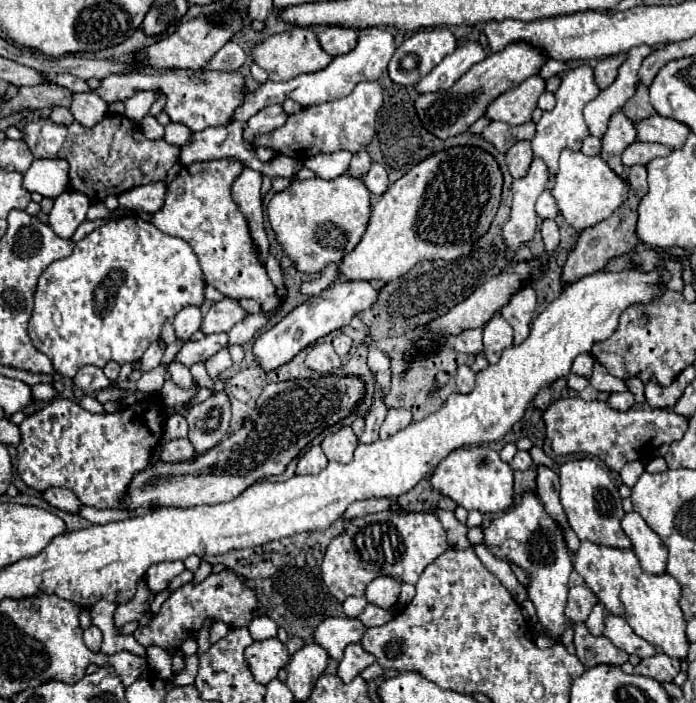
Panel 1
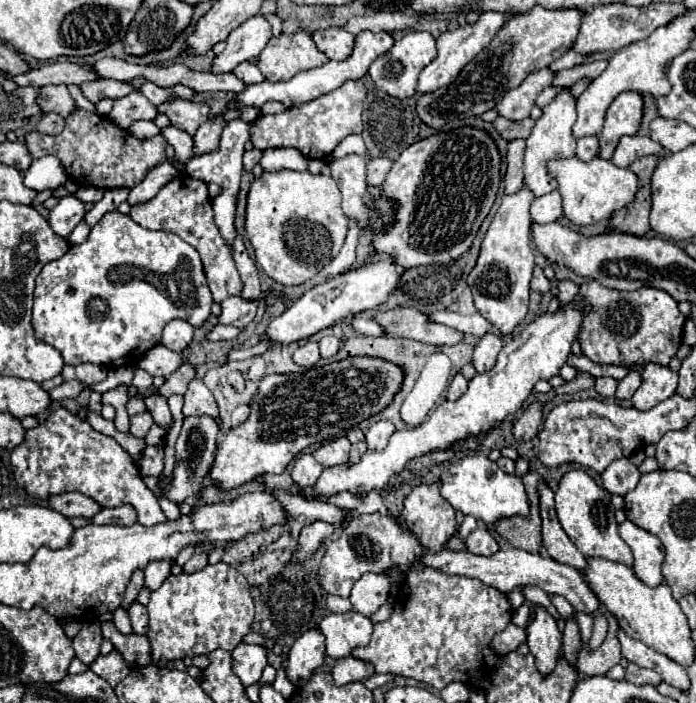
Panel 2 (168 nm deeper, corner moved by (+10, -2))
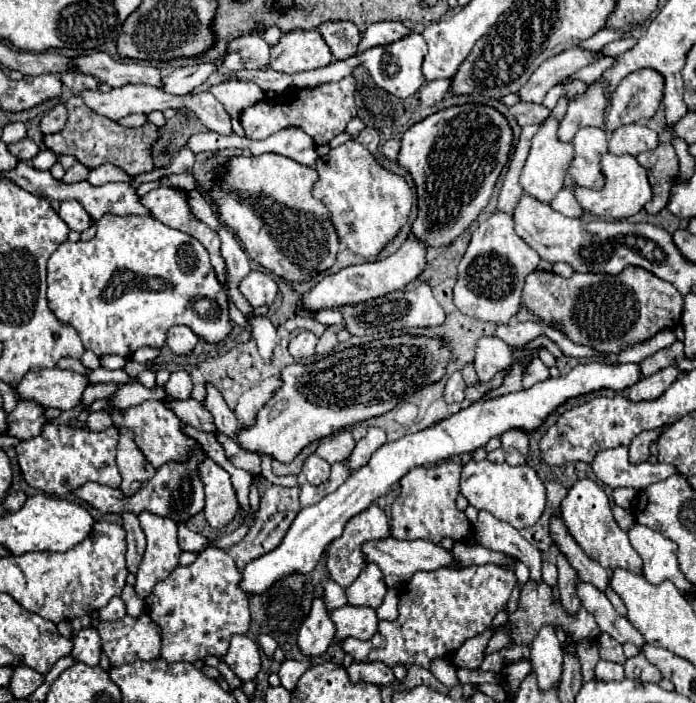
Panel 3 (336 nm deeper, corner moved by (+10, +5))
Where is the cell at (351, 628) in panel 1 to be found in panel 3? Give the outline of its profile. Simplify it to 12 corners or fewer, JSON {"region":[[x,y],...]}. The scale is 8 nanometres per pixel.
{"region":[[342,606],[330,612],[336,640],[368,640],[378,630],[376,610]]}

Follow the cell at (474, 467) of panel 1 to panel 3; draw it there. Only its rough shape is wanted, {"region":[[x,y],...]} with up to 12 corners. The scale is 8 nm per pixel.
{"region":[[470,460],[460,492],[518,530],[546,508],[526,464]]}

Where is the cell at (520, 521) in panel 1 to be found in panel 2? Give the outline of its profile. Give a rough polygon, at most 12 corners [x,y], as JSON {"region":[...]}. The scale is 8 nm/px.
{"region":[[542,607],[526,627],[540,673],[556,667],[562,633]]}

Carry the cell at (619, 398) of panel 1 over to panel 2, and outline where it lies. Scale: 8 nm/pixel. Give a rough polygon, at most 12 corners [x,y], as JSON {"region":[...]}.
{"region":[[628,373],[614,393],[616,399],[632,399],[640,387],[640,373]]}

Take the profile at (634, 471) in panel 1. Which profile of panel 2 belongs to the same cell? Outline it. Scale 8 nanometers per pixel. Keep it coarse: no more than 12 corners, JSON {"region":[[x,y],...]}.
{"region":[[628,459],[610,463],[604,487],[616,495],[632,491],[640,471]]}

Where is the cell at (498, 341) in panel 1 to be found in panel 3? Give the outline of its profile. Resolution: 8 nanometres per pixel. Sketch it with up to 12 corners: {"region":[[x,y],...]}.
{"region":[[496,336],[480,338],[476,374],[490,382],[512,364],[512,350]]}

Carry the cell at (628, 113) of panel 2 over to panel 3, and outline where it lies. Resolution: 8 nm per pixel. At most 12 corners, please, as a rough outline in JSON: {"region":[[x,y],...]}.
{"region":[[628,74],[612,94],[606,130],[652,118],[664,76]]}

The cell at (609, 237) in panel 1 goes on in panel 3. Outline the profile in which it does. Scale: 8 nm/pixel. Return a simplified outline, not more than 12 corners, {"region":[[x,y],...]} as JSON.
{"region":[[670,142],[636,156],[648,166],[654,200],[648,214],[658,214],[678,176],[678,156]]}

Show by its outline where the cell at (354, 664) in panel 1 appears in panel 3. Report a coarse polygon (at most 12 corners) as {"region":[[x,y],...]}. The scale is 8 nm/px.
{"region":[[354,662],[350,680],[376,686],[398,684],[392,670],[382,662]]}

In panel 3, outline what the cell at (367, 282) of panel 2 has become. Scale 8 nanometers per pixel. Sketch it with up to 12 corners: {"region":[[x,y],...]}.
{"region":[[408,238],[382,260],[324,276],[308,310],[340,308],[404,290],[426,268]]}

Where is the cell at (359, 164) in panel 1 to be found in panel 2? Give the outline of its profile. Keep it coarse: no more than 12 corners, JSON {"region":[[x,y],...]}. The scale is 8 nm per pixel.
{"region":[[366,157],[330,163],[342,191],[342,211],[368,229],[376,211],[366,207]]}

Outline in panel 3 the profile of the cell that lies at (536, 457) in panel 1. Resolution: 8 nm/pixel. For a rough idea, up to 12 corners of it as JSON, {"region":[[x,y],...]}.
{"region":[[508,430],[500,438],[506,462],[524,464],[528,434]]}

